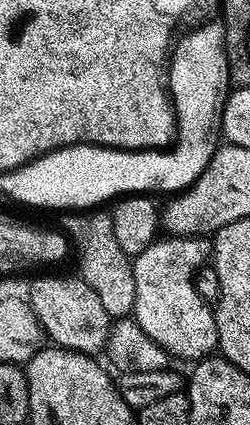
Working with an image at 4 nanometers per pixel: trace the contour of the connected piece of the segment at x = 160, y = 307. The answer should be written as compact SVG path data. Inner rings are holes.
M176 237L158 238L143 253L132 256L133 276L135 277L135 305L132 318L138 325L164 349L171 357L177 355L181 359L193 359L200 361L212 356L218 350L217 346L217 322L213 316L214 308L205 304L203 296L197 292L197 287L192 283L193 270L196 267L206 266L211 255L211 243L208 238L194 237L191 239L178 239Z

